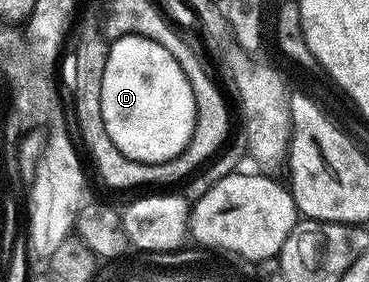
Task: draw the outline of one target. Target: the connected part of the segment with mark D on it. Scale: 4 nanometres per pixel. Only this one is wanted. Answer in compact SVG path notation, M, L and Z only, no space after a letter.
M121 36L107 54L107 66L103 70L103 126L111 134L111 142L119 146L127 158L158 164L178 156L191 142L191 134L197 121L197 103L191 86L172 54L159 42L146 36Z

